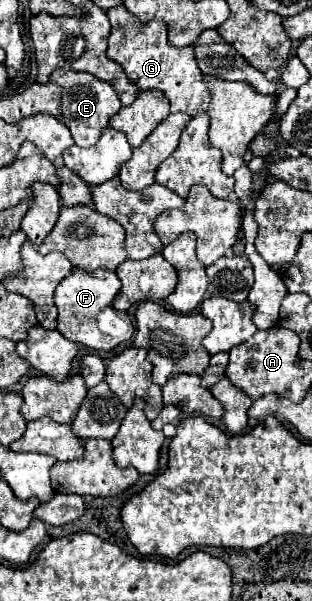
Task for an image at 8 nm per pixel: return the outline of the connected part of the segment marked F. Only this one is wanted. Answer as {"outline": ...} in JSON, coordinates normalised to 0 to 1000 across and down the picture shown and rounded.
{"outline":[[[240,446],[176,483],[176,509],[189,512],[189,552],[221,566],[253,569],[311,586],[356,586],[407,569],[433,542],[407,519],[362,512],[362,499],[388,483],[388,466],[362,453],[292,453],[272,456]]]}

